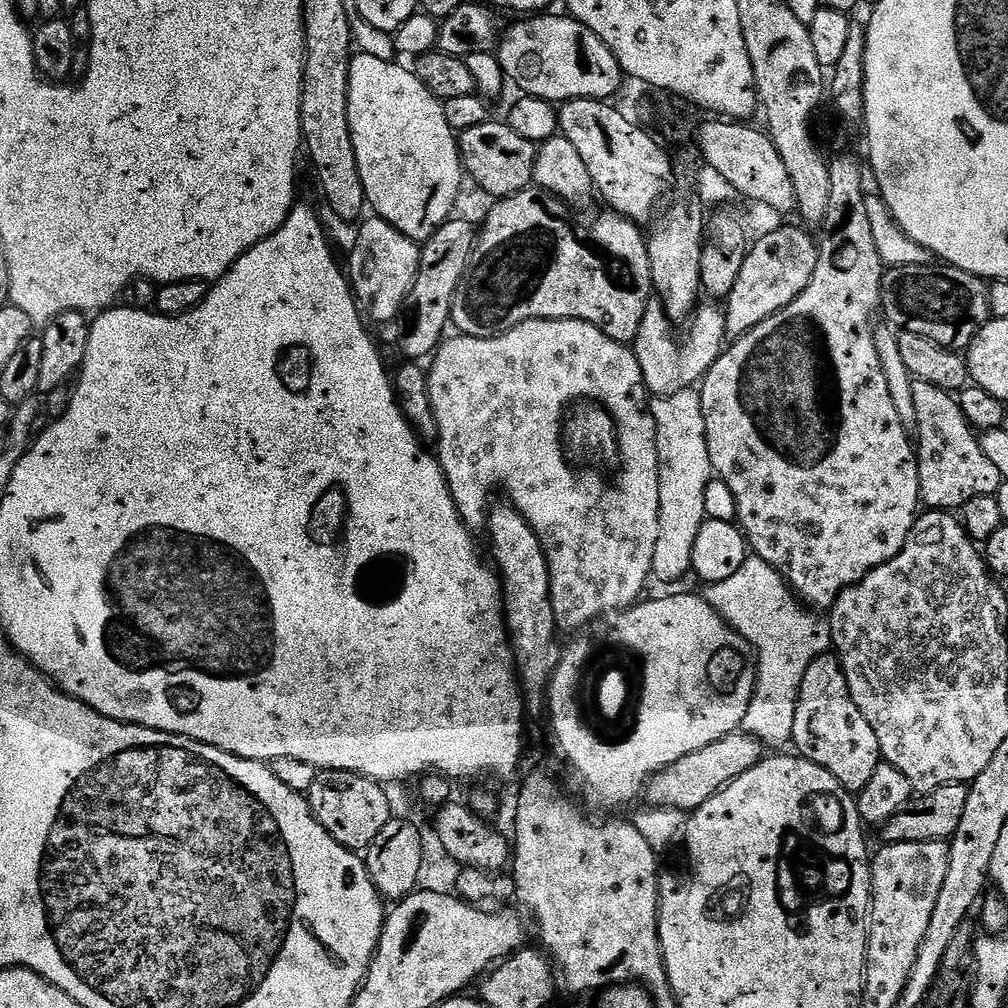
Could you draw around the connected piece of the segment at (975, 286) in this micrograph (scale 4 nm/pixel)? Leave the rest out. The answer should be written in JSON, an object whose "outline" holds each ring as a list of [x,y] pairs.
{"outline":[[[943,262],[889,267],[880,283],[879,311],[893,329],[930,338],[953,350],[967,349],[992,316],[984,279]]]}

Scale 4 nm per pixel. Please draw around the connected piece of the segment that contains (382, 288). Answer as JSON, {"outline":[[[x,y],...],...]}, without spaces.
{"outline":[[[377,216],[365,219],[356,244],[350,254],[348,276],[353,287],[353,295],[363,313],[376,322],[390,322],[401,315],[407,296],[413,288],[414,278],[420,268],[419,243],[406,238],[396,227],[390,226]]]}

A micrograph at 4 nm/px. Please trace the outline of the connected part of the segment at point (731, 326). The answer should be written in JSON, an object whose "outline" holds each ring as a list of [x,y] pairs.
{"outline":[[[803,227],[800,228],[776,228],[749,247],[737,281],[726,292],[728,308],[723,309],[725,337],[744,336],[754,326],[766,322],[766,318],[778,314],[778,310],[790,306],[790,302],[810,286],[810,278],[814,278],[816,269],[818,244],[803,232]]]}

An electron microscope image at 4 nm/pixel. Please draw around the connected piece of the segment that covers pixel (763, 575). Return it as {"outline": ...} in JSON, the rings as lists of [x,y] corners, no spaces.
{"outline":[[[749,558],[738,574],[726,578],[726,582],[709,584],[703,590],[707,607],[720,613],[752,647],[757,663],[756,689],[746,710],[743,731],[769,749],[783,749],[780,747],[792,739],[802,678],[810,662],[832,648],[831,623],[801,603],[788,581],[759,558]]]}

